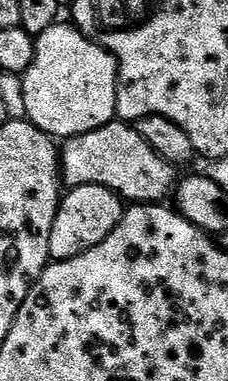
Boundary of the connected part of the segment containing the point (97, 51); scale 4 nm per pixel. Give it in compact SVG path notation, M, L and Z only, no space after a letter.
M52 25L43 34L37 35L34 43L34 59L20 78L26 118L55 140L75 138L77 134L87 134L115 121L118 91L118 61L103 46L97 46L91 38L81 34L77 26L62 25Z

